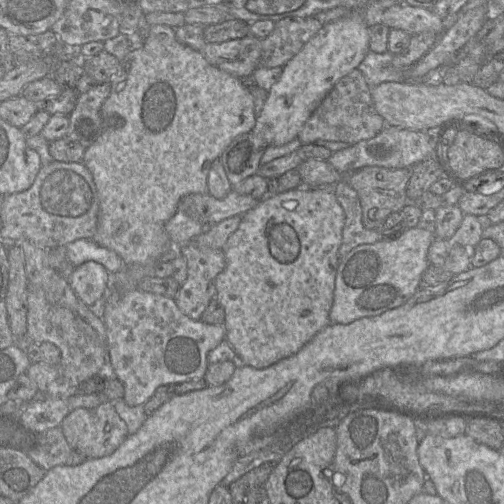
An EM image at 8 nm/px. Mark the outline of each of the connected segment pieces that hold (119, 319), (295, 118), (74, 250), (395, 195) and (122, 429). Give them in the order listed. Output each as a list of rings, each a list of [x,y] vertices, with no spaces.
[[[111,281],[109,291],[99,307],[107,334],[108,373],[122,382],[125,390],[123,400],[129,406],[144,405],[159,386],[204,379],[208,353],[226,336],[224,325],[192,320],[181,312],[174,299],[144,292],[139,288],[122,294],[111,288]]]
[[[353,9],[349,16],[324,25],[299,53],[282,67],[282,74],[268,91],[251,133],[269,146],[282,146],[296,139],[306,121],[334,85],[356,69],[370,51],[368,28],[364,9]]]
[[[78,239],[65,247],[67,258],[74,267],[87,261],[95,261],[102,264],[113,275],[124,266],[123,260],[117,253],[98,245],[92,239]]]
[[[378,166],[364,167],[350,174],[341,175],[341,179],[357,192],[361,208],[362,222],[365,228],[377,230],[392,213],[400,212],[409,202],[406,187],[409,182],[410,169],[389,169]]]
[[[104,400],[96,408],[77,408],[69,412],[61,423],[61,429],[69,445],[87,459],[111,455],[129,436],[126,423],[116,412],[113,402],[109,400]]]

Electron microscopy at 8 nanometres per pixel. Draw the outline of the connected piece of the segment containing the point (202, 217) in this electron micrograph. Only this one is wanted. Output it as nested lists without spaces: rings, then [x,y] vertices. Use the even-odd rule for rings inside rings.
[[[232,190],[225,198],[216,199],[208,194],[192,194],[184,197],[178,206],[176,213],[166,223],[165,230],[173,244],[178,249],[182,245],[194,240],[200,234],[209,231],[213,226],[221,221],[239,215],[243,216],[247,211],[254,208],[259,200],[237,193]],[[190,208],[196,210],[195,214],[190,214]]]

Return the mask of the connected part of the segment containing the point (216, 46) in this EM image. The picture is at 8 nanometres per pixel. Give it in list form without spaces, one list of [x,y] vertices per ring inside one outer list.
[[[248,35],[222,43],[207,43],[201,53],[211,65],[241,80],[250,80],[260,63],[261,43],[261,39]]]

